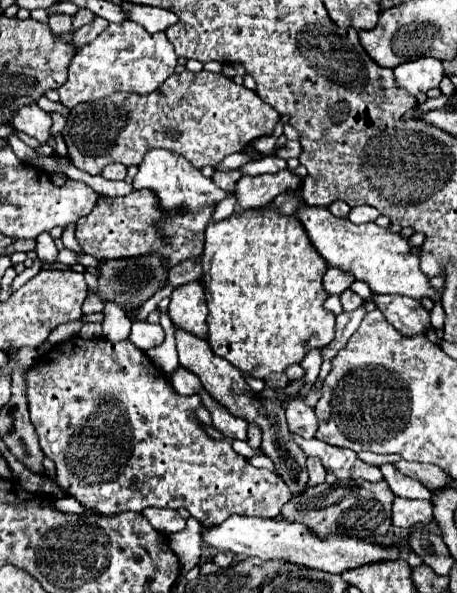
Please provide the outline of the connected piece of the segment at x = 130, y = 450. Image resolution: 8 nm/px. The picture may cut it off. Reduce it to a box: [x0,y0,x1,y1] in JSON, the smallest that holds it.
[25,337,293,525]

